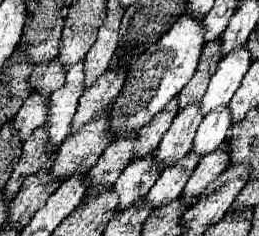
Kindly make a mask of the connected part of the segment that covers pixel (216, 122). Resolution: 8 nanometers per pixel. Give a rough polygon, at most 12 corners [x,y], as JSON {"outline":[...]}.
{"outline":[[228,107],[202,119],[190,153],[202,159],[226,141]]}

